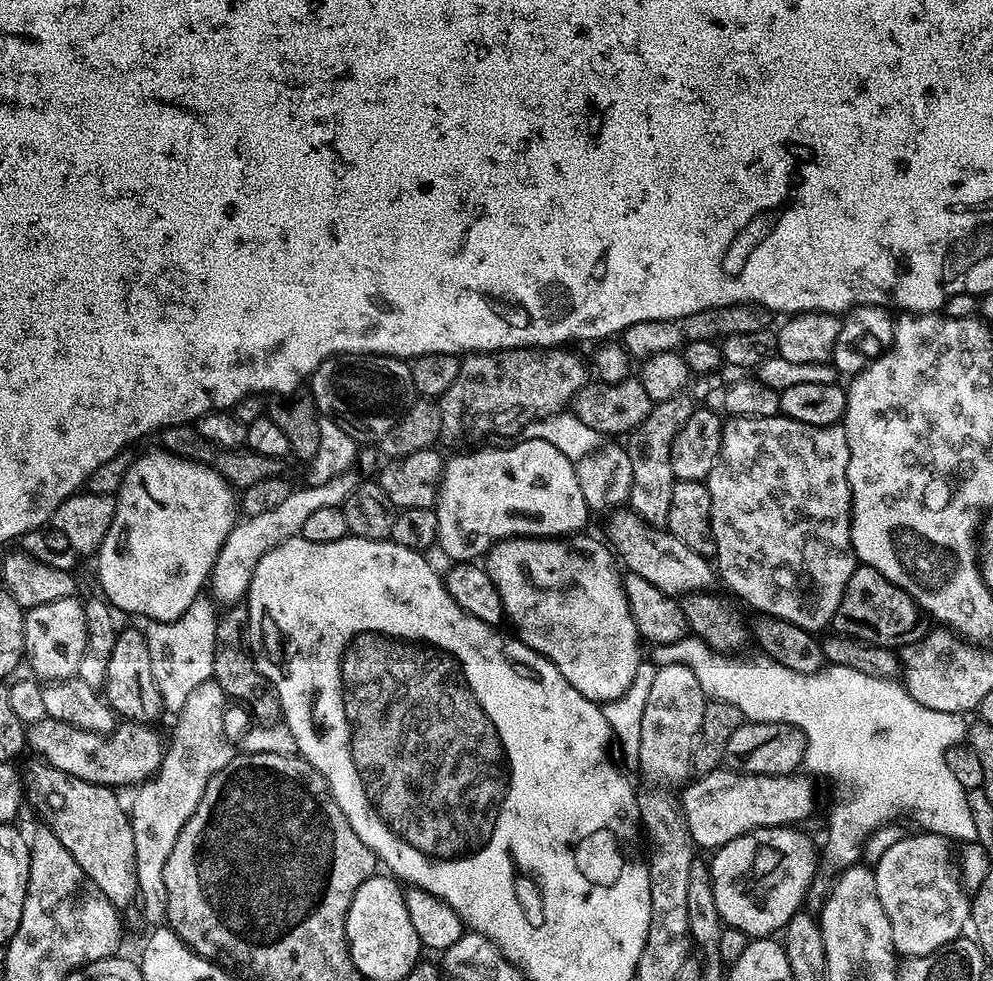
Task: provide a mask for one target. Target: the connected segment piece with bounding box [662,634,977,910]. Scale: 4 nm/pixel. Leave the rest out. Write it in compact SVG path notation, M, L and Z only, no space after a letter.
M691 634L673 644L663 645L662 652L663 663L690 666L690 670L694 670L694 678L698 678L698 686L702 686L705 697L730 702L730 706L738 706L745 721L781 720L784 724L801 728L804 737L808 739L803 767L809 768L807 771L813 777L830 776L852 787L852 800L844 800L828 812L828 833L824 836L824 852L822 848L822 859L806 897L809 909L819 910L824 907L828 893L831 892L833 884L839 881L841 874L861 863L862 849L868 837L877 828L889 822L896 822L900 816L900 808L906 815L920 820L919 827L923 831L933 832L934 835L945 837L952 842L972 842L977 839L976 816L972 813L971 802L968 801L969 789L964 788L962 782L958 782L958 778L954 778L954 770L950 770L948 765L949 750L957 747L966 736L966 720L961 713L930 710L930 706L914 702L903 683L895 679L874 678L870 674L862 674L862 670L850 670L850 666L828 664L816 672L802 674L763 654L744 657L740 656L744 654L717 652Z

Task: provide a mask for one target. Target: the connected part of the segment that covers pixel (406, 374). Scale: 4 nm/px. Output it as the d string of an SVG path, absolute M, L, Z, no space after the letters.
M341 352L339 356L326 358L310 377L310 391L316 410L321 416L336 421L350 438L358 442L374 440L380 442L386 433L406 414L417 395L411 367L401 357L379 356L376 352Z

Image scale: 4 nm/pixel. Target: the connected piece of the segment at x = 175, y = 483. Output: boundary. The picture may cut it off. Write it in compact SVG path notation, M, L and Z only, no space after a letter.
M155 451L144 452L141 456L137 455L133 459L130 470L126 474L119 492L115 495L116 513L110 522L110 530L106 530L104 544L95 557L95 560L97 559L96 572L100 575L100 588L104 591L101 592L103 599L107 600L117 613L133 612L136 616L145 616L145 621L148 622L170 622L184 613L195 602L197 596L205 591L212 574L212 567L218 558L218 550L222 550L222 542L226 542L230 530L238 522L238 496L232 485L221 478L213 468L207 468L205 464L200 464L196 460L187 460L181 456L176 456L173 452Z

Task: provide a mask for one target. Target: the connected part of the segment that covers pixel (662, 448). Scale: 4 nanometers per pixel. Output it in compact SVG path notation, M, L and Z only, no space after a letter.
M681 394L672 400L653 403L646 419L626 436L626 447L632 471L630 507L646 523L652 524L655 528L664 528L668 523L670 493L674 491L670 446L674 446L674 438L686 422L686 418L690 418L693 407L694 400L688 394Z

